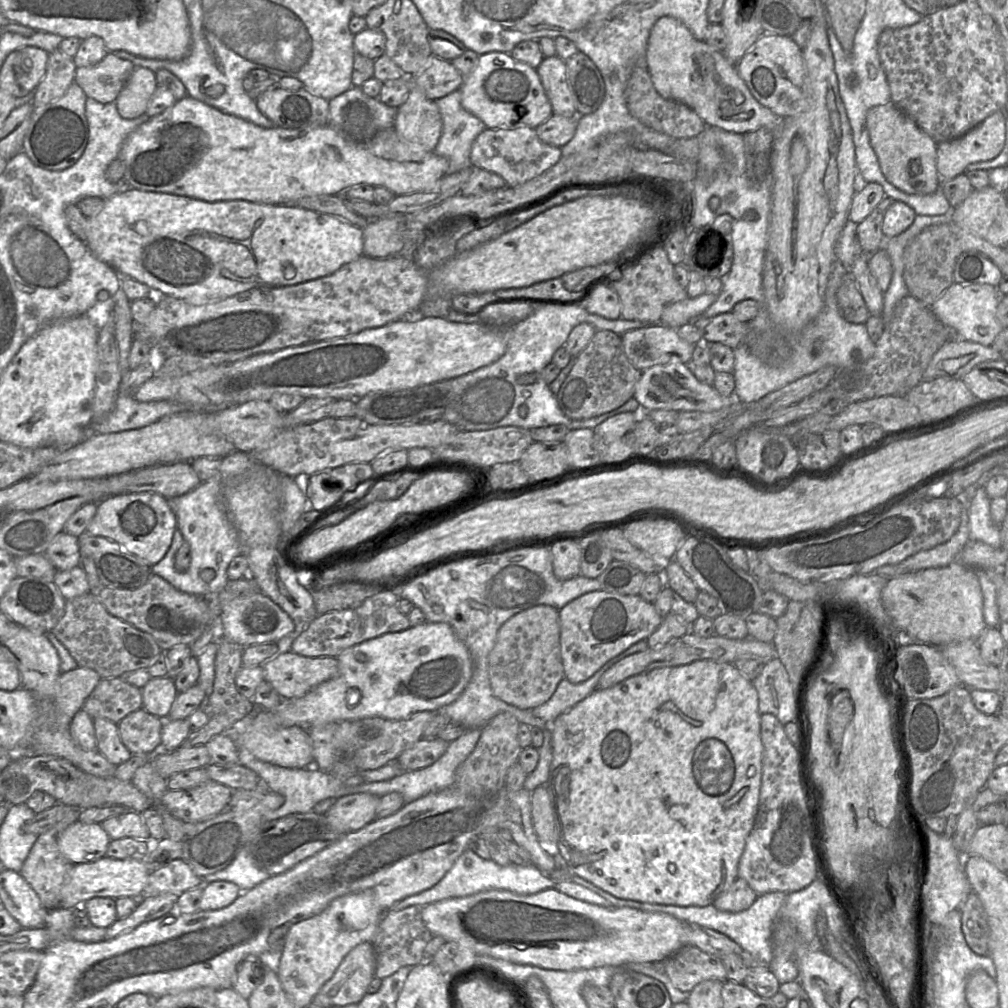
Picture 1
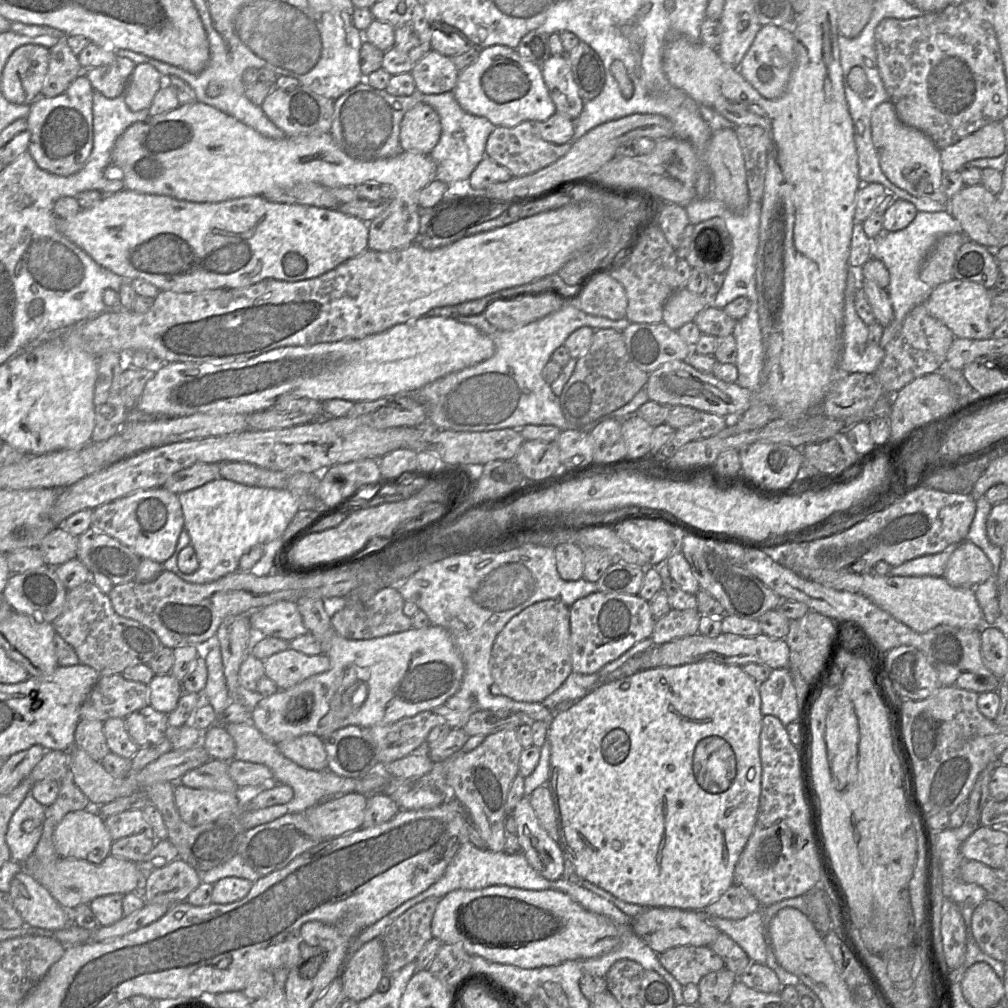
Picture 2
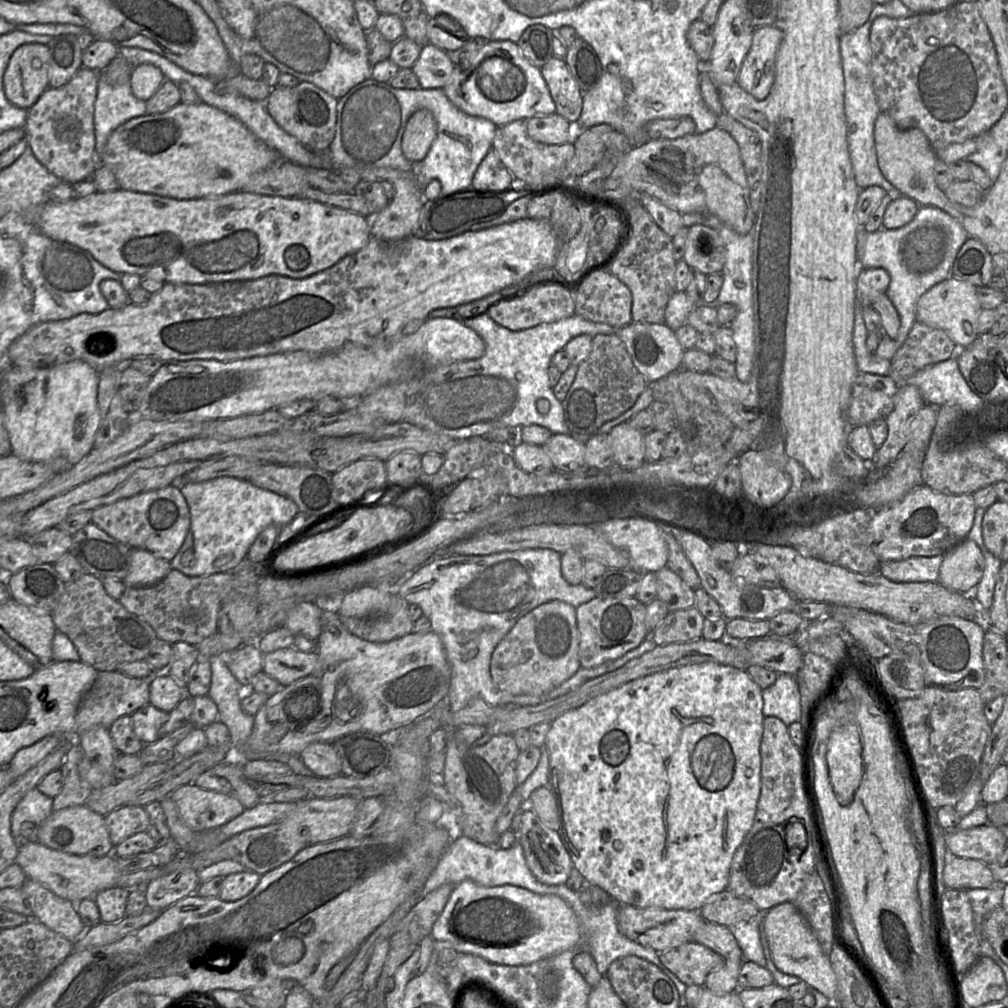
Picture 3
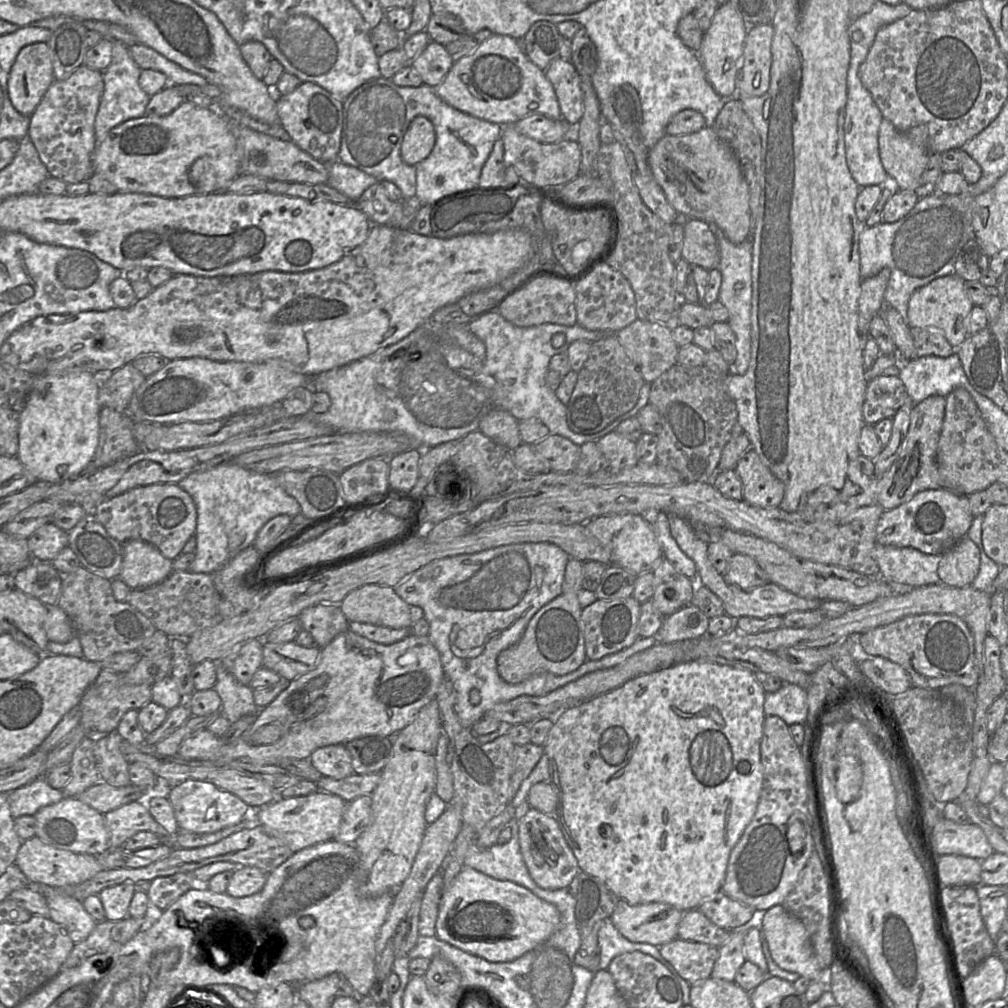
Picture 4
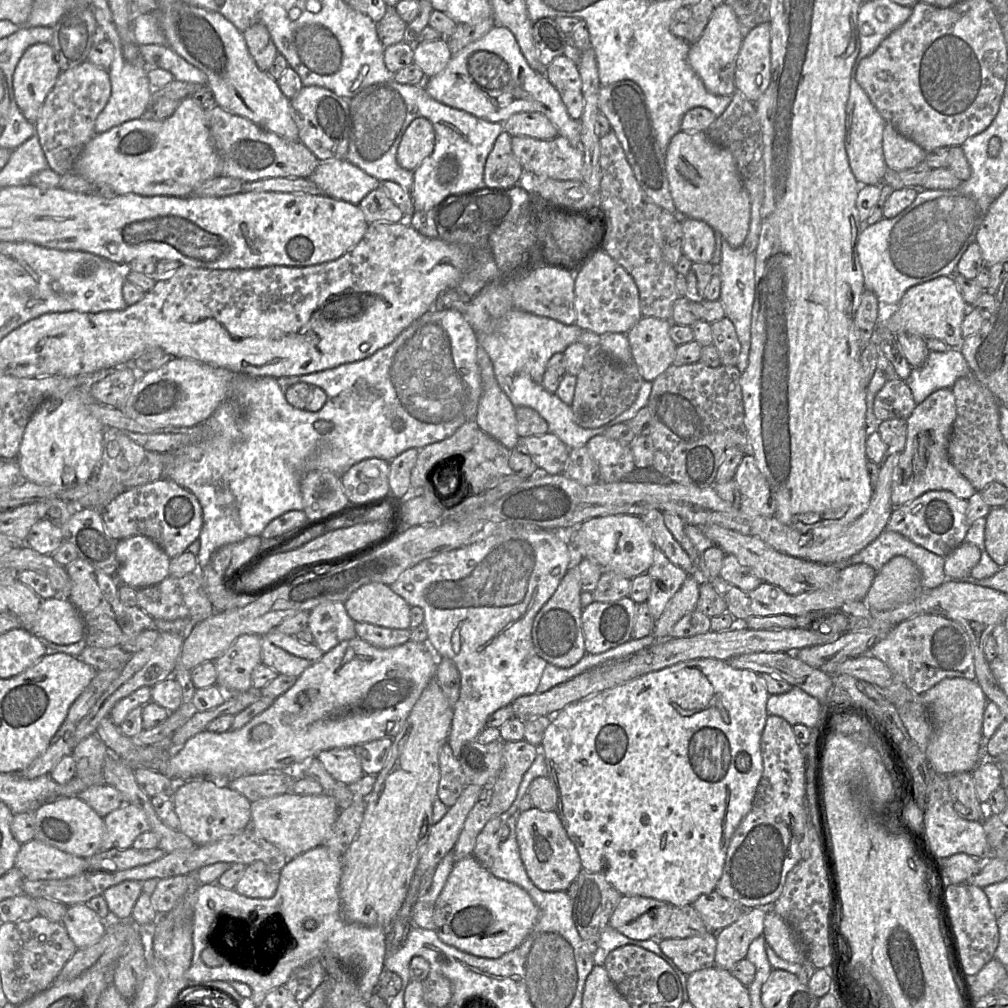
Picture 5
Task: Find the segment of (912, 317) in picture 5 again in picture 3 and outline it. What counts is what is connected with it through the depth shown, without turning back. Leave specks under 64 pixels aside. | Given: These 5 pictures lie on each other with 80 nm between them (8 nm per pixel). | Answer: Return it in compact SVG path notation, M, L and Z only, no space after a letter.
M953 276L935 284L917 301L916 321L945 331L957 346L970 345L979 335L978 317L982 307L976 294L976 287Z

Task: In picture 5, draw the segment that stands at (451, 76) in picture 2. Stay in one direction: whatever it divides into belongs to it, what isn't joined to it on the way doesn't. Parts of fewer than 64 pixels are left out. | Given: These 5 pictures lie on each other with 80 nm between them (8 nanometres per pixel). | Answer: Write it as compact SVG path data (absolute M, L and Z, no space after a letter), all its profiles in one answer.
M443 38L414 45L413 63L422 69L426 78L442 72L451 57L452 53Z

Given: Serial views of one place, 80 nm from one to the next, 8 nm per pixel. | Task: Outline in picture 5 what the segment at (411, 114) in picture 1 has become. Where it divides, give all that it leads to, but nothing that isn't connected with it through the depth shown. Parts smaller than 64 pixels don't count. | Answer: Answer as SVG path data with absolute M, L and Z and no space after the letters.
M425 117L414 119L404 132L397 149L398 164L414 171L424 159L429 157L435 146L435 131L432 123Z

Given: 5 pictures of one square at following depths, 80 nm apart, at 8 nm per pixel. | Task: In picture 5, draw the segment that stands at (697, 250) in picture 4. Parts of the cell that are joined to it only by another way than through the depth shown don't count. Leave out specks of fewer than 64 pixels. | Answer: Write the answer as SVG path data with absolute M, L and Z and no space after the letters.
M689 217L681 224L684 233L683 255L693 263L711 263L716 244L714 229L702 220Z

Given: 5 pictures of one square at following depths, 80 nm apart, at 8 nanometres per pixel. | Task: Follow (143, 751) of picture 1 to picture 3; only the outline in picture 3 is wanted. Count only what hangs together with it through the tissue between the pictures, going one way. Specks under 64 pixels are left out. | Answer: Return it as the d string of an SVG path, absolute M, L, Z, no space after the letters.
M148 703L133 712L131 718L135 735L148 745L160 737L160 730L167 721L168 713Z

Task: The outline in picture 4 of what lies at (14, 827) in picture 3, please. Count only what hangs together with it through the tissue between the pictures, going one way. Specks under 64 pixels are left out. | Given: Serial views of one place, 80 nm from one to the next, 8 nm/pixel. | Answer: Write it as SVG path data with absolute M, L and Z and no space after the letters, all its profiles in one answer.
M39 777L19 788L7 792L10 812L15 819L34 815L43 806L55 804L64 796L62 790L52 788L45 777Z

